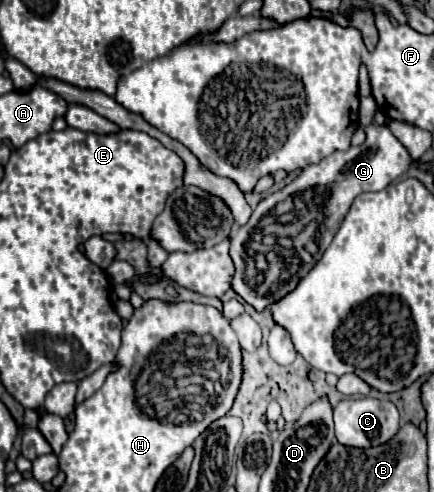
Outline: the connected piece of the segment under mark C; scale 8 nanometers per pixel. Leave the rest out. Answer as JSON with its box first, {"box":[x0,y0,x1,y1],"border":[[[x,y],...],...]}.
{"box":[334,398,398,448],"border":[[[352,398],[342,400],[334,406],[334,426],[336,438],[344,446],[354,448],[372,448],[386,444],[398,432],[398,410],[390,400],[376,400],[376,398]]]}

